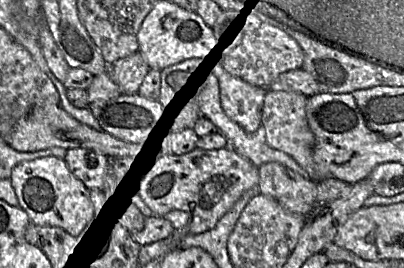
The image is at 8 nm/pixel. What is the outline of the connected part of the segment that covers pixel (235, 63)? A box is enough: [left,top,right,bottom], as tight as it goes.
[225,22,304,89]

